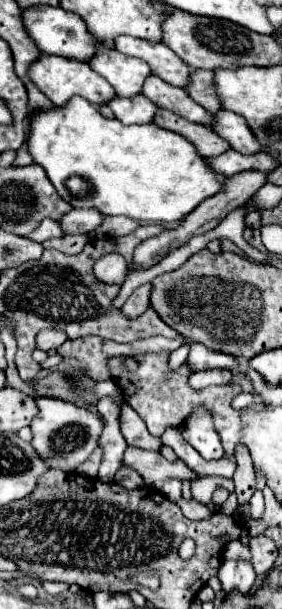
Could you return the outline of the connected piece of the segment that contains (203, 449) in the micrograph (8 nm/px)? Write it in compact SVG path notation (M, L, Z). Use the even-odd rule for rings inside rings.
M197 410L193 418L181 428L181 434L193 448L197 448L197 452L205 460L219 460L225 456L221 450L221 442L209 420L209 414L205 416L205 412Z

